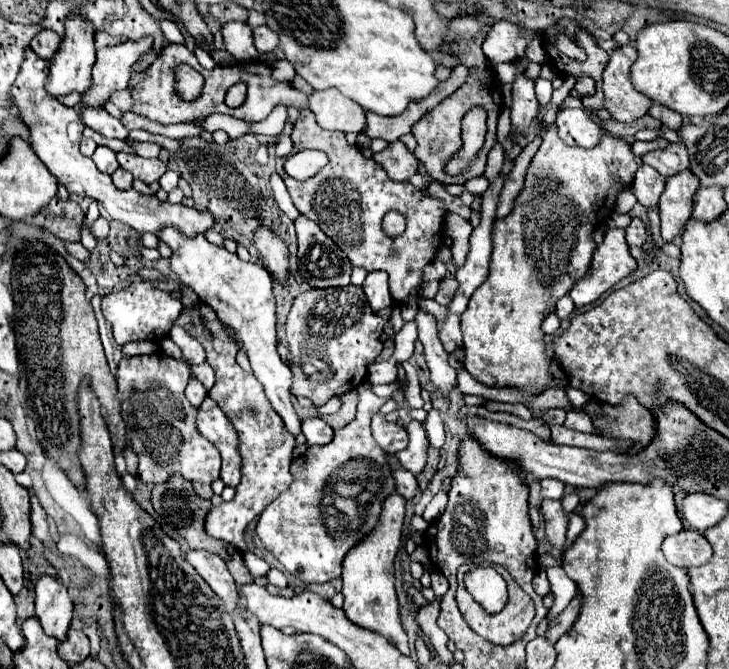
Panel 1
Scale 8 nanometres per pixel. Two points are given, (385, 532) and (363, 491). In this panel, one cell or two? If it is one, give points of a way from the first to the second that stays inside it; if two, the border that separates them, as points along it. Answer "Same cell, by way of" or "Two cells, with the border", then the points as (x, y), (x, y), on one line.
Two cells, with the border (342, 566), (347, 552), (356, 547), (358, 543), (361, 543), (372, 531), (376, 530), (380, 515), (382, 514), (384, 501), (390, 495), (397, 492)

